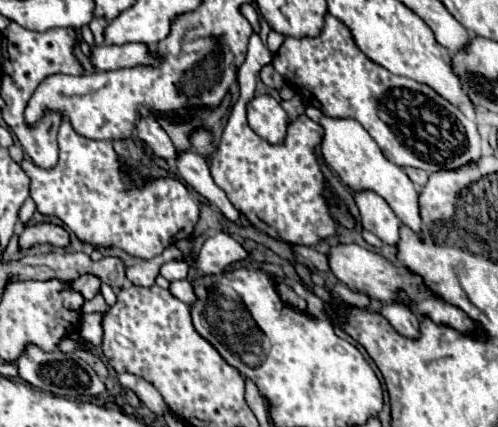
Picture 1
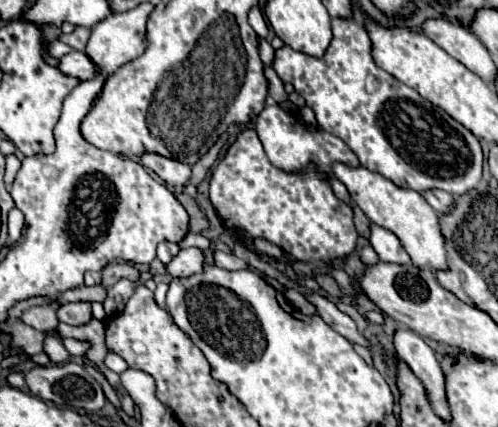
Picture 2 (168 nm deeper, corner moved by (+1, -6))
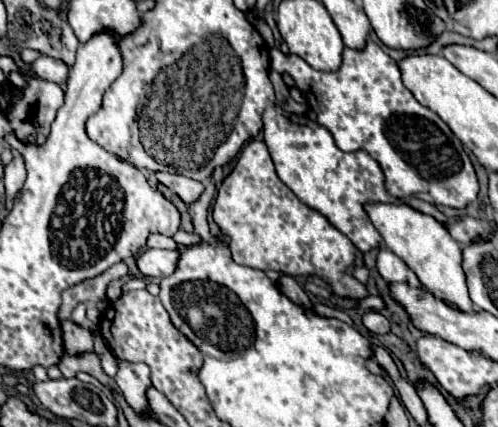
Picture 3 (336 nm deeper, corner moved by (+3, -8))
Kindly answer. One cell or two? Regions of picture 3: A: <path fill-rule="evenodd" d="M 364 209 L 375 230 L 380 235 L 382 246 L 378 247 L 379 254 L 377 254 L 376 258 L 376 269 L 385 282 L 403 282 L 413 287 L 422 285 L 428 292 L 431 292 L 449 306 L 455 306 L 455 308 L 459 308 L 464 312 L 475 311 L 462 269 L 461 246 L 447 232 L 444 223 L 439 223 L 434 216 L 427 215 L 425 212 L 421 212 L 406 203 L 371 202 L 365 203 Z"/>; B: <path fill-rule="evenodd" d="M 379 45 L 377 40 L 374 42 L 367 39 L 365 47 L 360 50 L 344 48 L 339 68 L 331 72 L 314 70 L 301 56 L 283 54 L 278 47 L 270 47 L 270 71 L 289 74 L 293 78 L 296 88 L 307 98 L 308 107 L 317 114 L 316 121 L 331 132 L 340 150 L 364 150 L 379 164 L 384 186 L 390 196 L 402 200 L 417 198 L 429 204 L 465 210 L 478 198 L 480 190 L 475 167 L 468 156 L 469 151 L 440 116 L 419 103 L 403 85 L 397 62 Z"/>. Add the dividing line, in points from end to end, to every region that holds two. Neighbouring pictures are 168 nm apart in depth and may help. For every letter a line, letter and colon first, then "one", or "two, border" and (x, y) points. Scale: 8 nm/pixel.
A: two, border (382, 245), (388, 247), (414, 273), (421, 284)
B: one

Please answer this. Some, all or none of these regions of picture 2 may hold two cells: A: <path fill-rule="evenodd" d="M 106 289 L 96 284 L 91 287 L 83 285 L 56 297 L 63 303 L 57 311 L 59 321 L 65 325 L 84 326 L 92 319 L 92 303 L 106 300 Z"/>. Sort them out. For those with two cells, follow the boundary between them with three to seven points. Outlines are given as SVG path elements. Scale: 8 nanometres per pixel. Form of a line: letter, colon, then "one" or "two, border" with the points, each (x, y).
A: two, border (91, 303), (89, 301), (66, 301), (63, 304)

